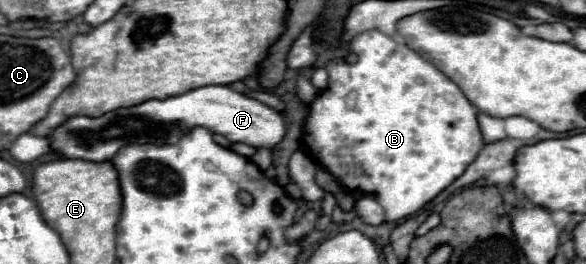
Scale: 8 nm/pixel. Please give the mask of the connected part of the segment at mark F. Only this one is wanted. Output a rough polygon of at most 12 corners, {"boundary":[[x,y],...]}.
{"boundary":[[229,86],[71,118],[63,158],[103,162],[127,144],[175,144],[195,126],[273,148],[279,112]]}

